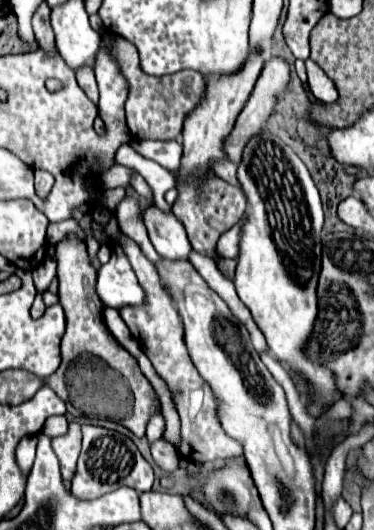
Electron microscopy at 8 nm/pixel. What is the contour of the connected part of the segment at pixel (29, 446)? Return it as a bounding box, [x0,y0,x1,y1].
[16,436,38,476]

